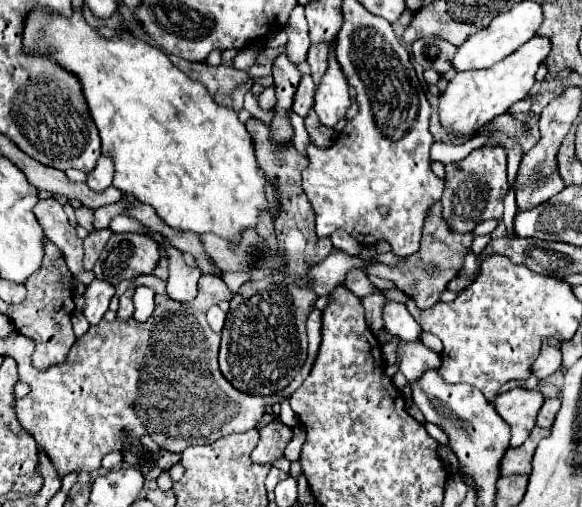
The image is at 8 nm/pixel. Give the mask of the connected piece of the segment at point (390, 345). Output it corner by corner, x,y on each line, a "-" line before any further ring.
393,338
391,342
387,342
387,344
382,347
382,354
386,365
393,365
397,361
397,348
398,344
401,342
399,338

